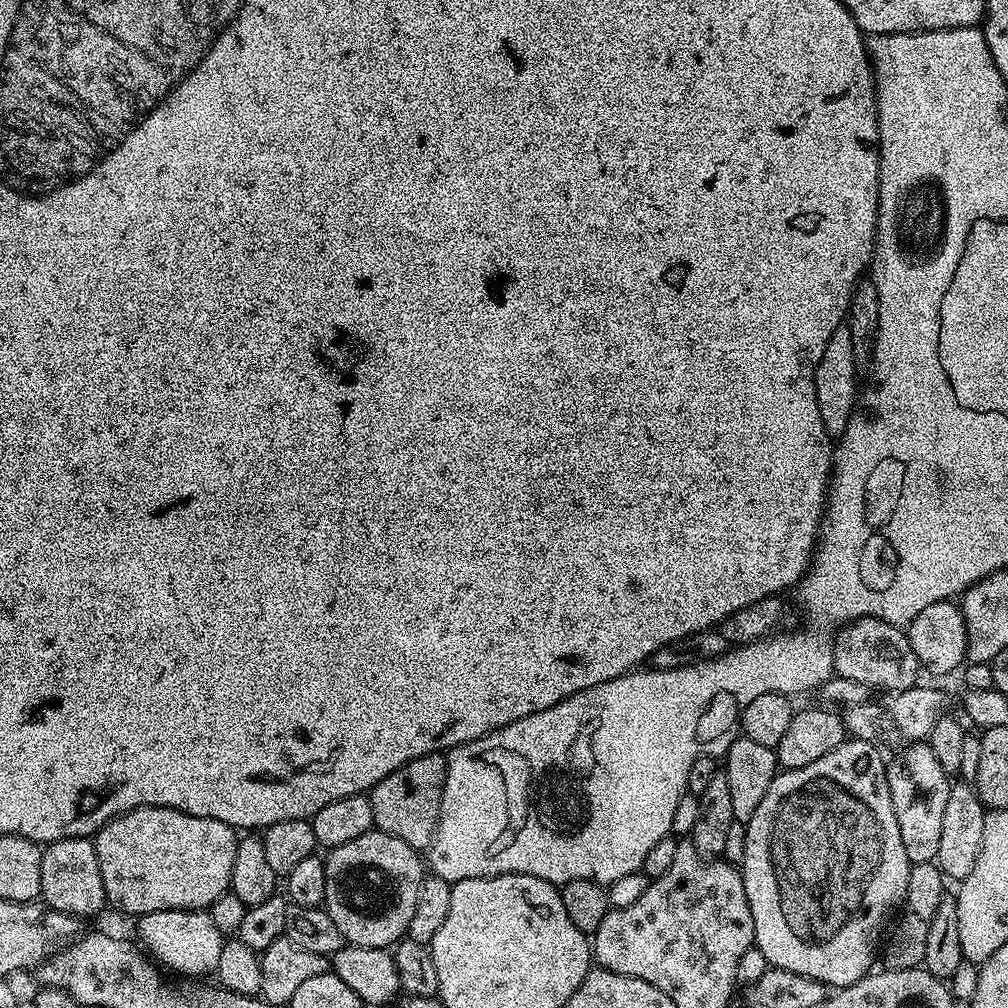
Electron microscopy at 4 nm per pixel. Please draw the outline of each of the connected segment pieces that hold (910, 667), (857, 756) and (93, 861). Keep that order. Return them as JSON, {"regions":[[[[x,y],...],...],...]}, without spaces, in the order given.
{"regions":[[[[862,616],[845,623],[835,633],[832,642],[834,658],[833,673],[851,681],[864,682],[873,690],[885,688],[888,694],[895,694],[907,688],[917,687],[916,680],[922,673],[922,665],[912,649],[912,640],[904,637],[895,623],[879,620],[877,616]]],[[[848,738],[844,743],[839,744],[838,747],[830,754],[826,754],[822,758],[818,758],[818,762],[810,762],[810,766],[802,766],[801,768],[790,768],[781,771],[774,778],[774,782],[770,782],[770,790],[766,790],[766,798],[762,798],[762,802],[758,805],[758,810],[754,810],[754,818],[746,821],[747,832],[745,834],[745,854],[742,861],[742,875],[744,877],[744,885],[746,886],[746,898],[750,902],[750,914],[754,914],[754,934],[756,935],[755,947],[760,948],[762,954],[765,955],[769,965],[774,968],[781,968],[782,970],[794,970],[794,974],[806,974],[812,976],[818,982],[827,984],[829,989],[839,990],[850,986],[854,982],[858,982],[863,976],[869,975],[873,971],[872,959],[877,959],[878,946],[876,950],[876,943],[881,943],[882,934],[880,931],[884,928],[884,923],[888,920],[888,915],[895,910],[896,907],[901,907],[904,904],[904,895],[906,894],[906,882],[908,875],[912,869],[912,864],[906,854],[906,846],[902,846],[902,830],[898,830],[898,818],[894,814],[894,802],[890,798],[890,786],[888,785],[888,770],[886,767],[886,760],[880,757],[880,752],[876,749],[877,745],[870,740],[859,740]]],[[[87,836],[62,838],[43,849],[42,886],[40,896],[49,908],[77,918],[96,916],[108,904],[108,895],[102,886],[102,870],[98,870],[95,843]]]]}

